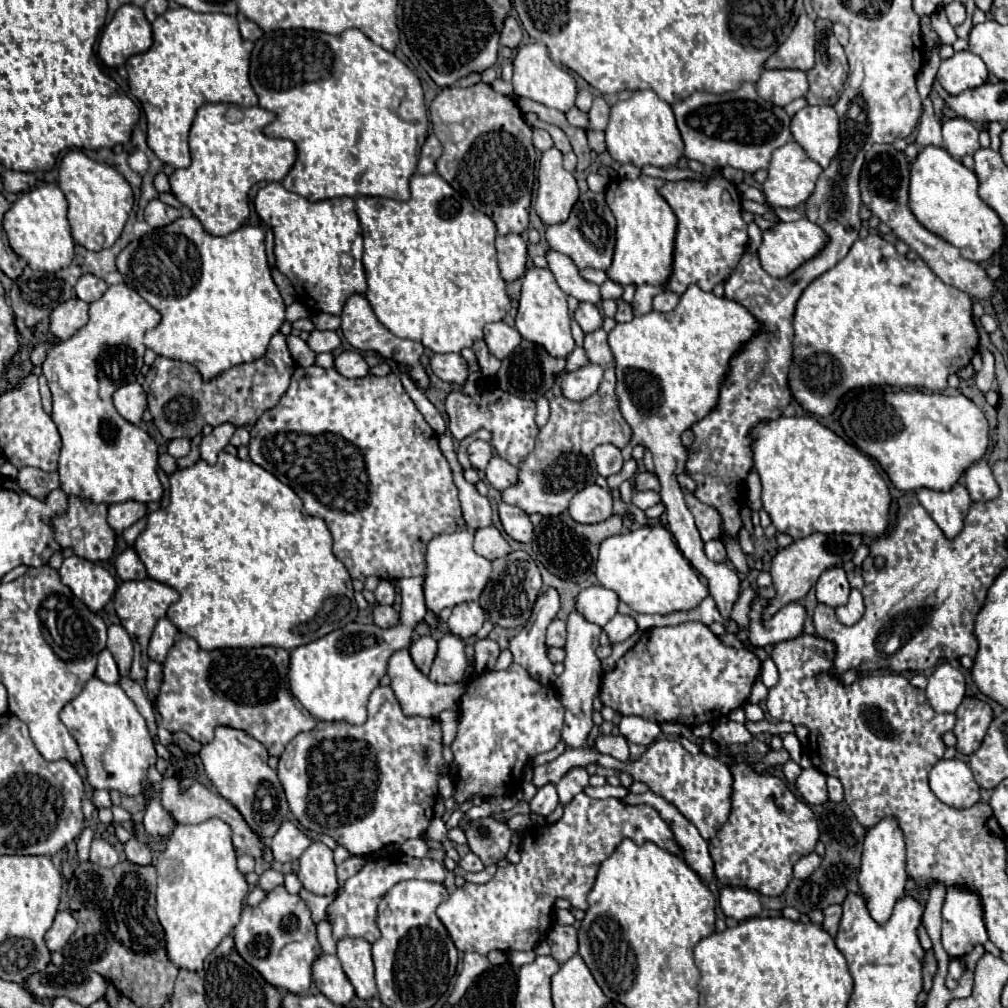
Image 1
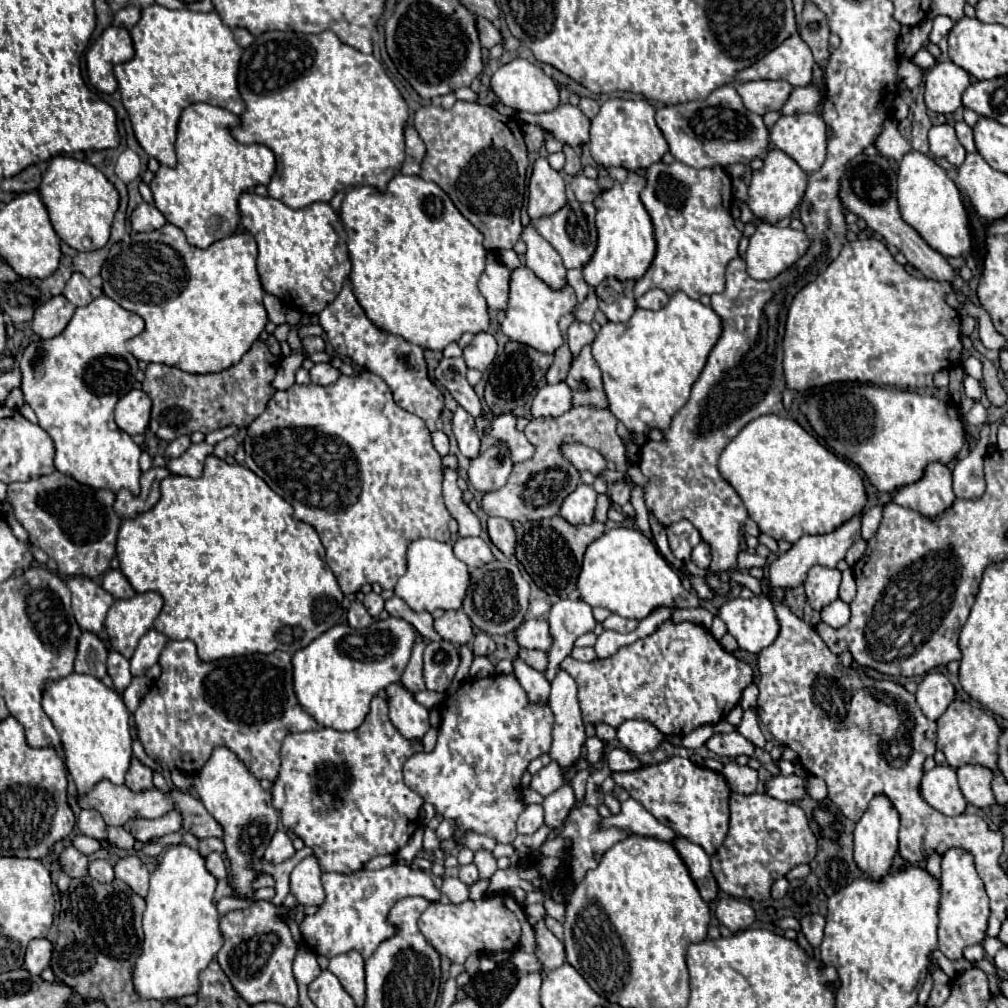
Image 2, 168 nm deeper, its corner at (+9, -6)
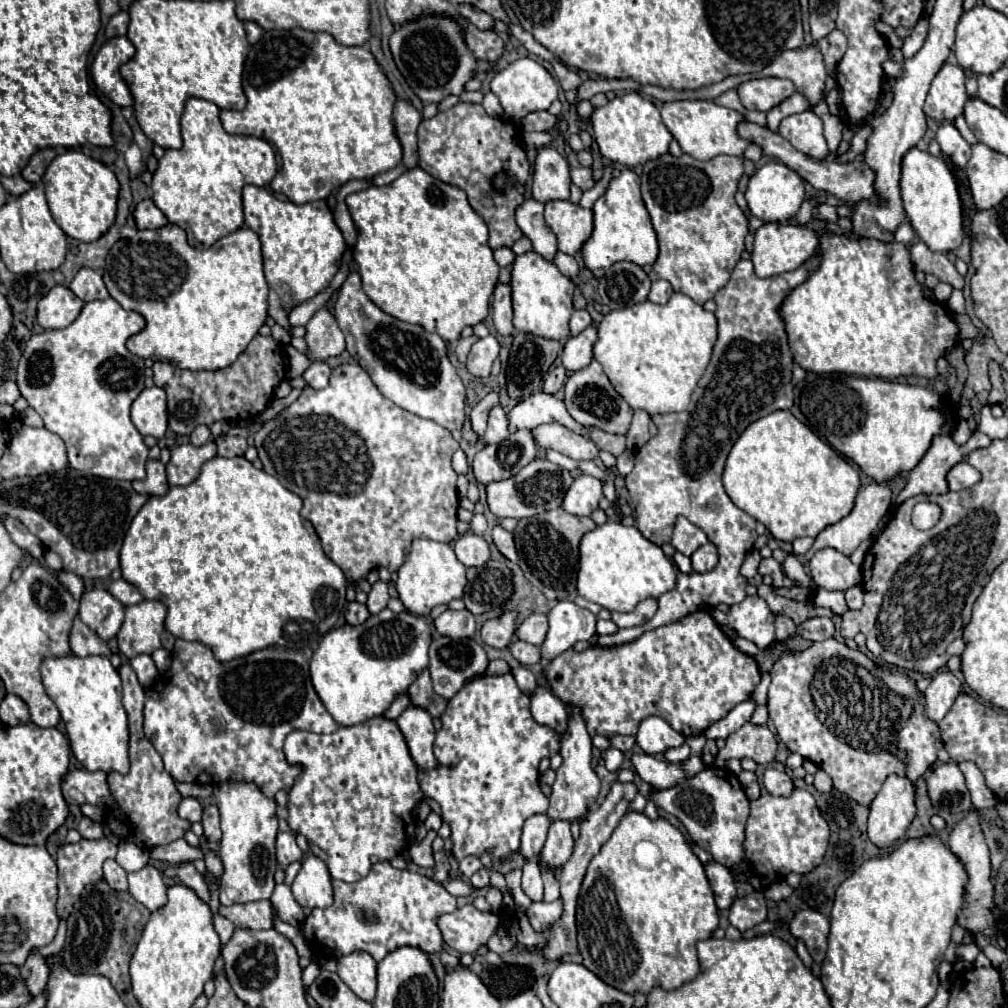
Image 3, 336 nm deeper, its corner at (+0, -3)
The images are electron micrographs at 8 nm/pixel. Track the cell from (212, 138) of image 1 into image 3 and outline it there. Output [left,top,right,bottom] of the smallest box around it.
[153,98,277,250]

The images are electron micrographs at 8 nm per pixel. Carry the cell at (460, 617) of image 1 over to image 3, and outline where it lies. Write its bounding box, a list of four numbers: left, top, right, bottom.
[435,610,475,638]

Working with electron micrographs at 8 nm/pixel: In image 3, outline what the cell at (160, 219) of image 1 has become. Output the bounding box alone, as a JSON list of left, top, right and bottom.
[133,198,167,230]

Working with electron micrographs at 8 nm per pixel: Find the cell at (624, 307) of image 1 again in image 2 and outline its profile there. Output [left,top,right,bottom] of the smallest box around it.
[596,279,636,323]

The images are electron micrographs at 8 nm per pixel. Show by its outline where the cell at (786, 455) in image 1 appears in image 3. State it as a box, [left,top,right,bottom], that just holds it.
[723,410,861,542]

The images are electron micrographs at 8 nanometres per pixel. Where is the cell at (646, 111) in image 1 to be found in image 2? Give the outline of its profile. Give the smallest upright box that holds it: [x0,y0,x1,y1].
[590,99,668,171]

